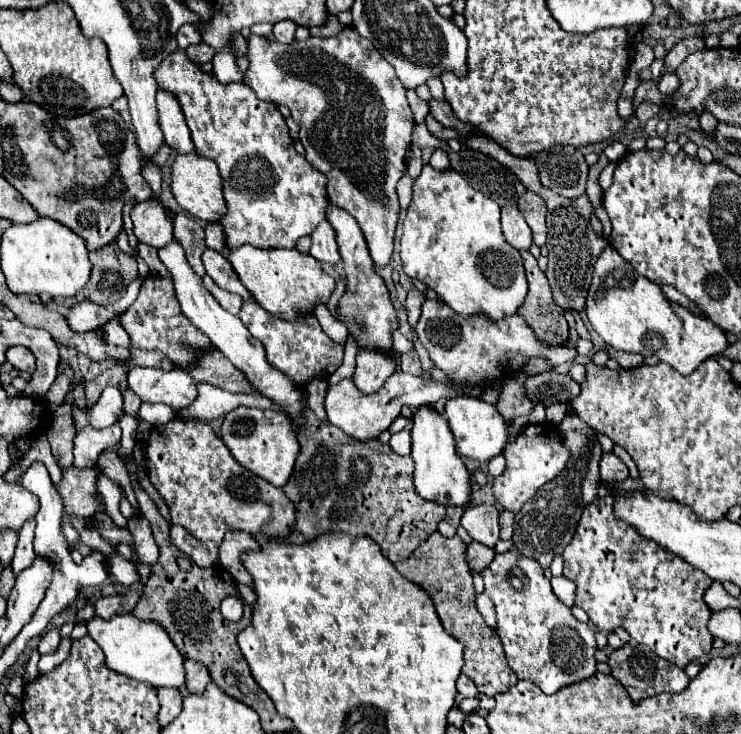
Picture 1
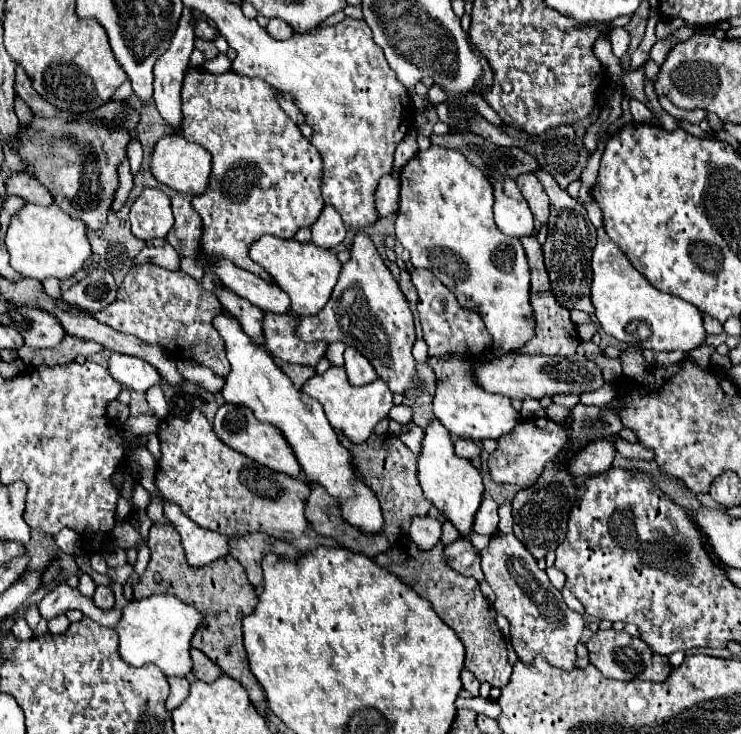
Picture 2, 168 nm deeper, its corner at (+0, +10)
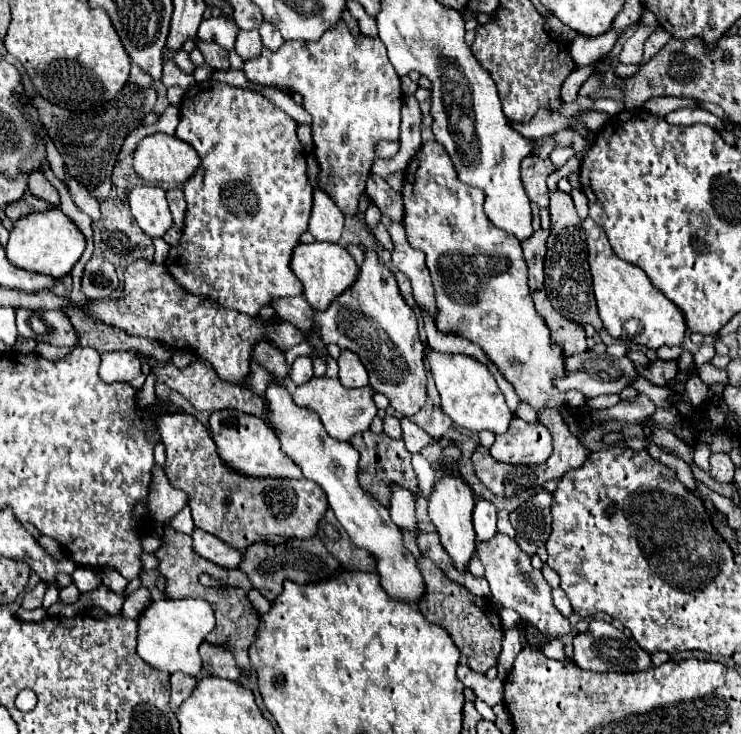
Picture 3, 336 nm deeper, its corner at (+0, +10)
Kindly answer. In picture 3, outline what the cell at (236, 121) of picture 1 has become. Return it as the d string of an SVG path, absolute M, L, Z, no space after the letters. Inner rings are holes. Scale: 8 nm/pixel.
M208 80L206 84L194 84L184 94L184 100L180 104L180 124L178 124L174 136L184 140L186 144L190 144L200 156L200 166L198 166L196 174L184 184L186 216L184 216L182 238L180 238L180 242L176 246L170 246L168 256L166 256L166 268L174 276L174 280L180 284L180 288L184 288L186 292L190 292L194 296L200 294L202 298L210 298L210 300L222 304L224 308L230 308L230 310L236 310L236 312L244 312L250 318L256 318L258 312L264 306L272 306L272 302L278 300L278 298L300 296L304 290L302 290L302 284L296 278L296 274L290 270L290 258L292 258L294 248L300 242L300 234L308 230L308 220L310 220L310 210L312 210L312 186L310 186L308 176L306 176L306 154L304 154L302 144L300 144L298 136L296 136L296 120L290 118L286 112L282 112L278 106L274 106L260 92L234 88L234 86L222 84L222 82Z

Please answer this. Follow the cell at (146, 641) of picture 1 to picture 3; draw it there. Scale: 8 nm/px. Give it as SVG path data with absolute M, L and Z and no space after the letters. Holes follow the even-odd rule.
M182 598L182 600L160 600L152 602L140 616L138 630L138 656L150 666L166 672L184 672L196 676L202 670L202 658L198 654L200 644L214 628L212 606L204 600Z

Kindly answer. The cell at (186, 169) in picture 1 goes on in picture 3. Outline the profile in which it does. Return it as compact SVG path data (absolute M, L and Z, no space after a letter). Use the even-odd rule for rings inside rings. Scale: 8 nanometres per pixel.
M164 132L146 136L132 158L134 172L146 182L184 184L200 166L196 150Z

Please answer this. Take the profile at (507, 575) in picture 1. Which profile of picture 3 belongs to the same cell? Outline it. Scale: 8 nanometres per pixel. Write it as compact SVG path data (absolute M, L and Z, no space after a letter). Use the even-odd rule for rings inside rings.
M496 534L488 542L478 542L476 546L478 558L482 566L486 568L486 580L492 590L492 600L500 602L504 608L512 608L520 614L524 622L532 622L542 634L548 638L558 638L562 634L568 634L572 630L572 624L568 618L564 618L552 604L550 586L544 580L540 570L534 570L530 566L530 556L520 550L520 546L506 534Z

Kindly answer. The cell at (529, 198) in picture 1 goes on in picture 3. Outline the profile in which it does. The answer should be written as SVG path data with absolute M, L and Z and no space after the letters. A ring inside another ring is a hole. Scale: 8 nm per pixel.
M528 156L522 160L522 184L526 188L526 194L530 202L534 202L540 208L548 206L548 188L546 188L546 178L556 172L556 166L552 164L550 158L538 158L538 156Z

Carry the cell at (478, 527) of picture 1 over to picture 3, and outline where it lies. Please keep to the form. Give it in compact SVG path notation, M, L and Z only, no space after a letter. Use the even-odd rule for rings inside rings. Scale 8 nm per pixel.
M478 500L474 508L474 530L476 540L486 542L496 536L496 508L488 500Z

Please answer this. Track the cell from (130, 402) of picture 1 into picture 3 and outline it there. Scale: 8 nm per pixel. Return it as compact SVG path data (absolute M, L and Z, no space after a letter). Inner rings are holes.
M186 506L184 510L180 510L180 512L178 512L178 514L172 518L170 526L172 526L174 530L178 530L178 532L184 532L184 534L192 534L192 530L194 530L194 522L192 522L192 514L190 514L190 508Z

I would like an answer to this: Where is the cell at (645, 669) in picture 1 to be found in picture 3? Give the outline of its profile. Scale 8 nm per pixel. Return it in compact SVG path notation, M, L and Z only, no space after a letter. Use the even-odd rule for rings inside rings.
M590 620L588 632L576 634L574 636L574 664L584 668L584 670L594 670L594 672L636 672L636 670L646 670L652 666L650 654L642 650L634 638L626 638L620 630L616 630L612 624L604 620Z

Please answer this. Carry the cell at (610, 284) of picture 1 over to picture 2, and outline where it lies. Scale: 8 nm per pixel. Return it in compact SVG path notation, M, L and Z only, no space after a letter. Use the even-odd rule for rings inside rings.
M602 228L598 230L598 242L592 256L592 274L592 304L596 308L596 318L608 336L642 350L680 350L684 354L706 342L700 310L686 300L652 288L652 284L644 280L644 274L632 268L632 264Z

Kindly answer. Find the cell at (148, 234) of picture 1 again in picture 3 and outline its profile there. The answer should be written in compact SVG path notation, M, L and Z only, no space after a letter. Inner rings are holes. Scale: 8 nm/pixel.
M136 186L128 194L128 202L132 208L132 216L148 236L164 236L164 232L172 226L172 214L168 210L166 192L160 186Z

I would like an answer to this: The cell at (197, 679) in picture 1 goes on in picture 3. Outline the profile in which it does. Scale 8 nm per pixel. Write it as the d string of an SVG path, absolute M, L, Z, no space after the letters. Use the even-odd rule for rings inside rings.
M204 642L200 646L200 656L204 662L204 672L210 676L218 676L218 678L228 678L228 680L238 680L242 670L236 664L232 652L222 646L222 644L208 644Z

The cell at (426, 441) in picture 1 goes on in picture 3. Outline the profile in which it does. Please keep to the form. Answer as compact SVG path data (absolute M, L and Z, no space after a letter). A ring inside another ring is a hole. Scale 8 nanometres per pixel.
M446 470L442 474L442 478L436 482L436 486L432 490L432 496L430 496L428 516L430 516L436 532L440 534L444 550L448 552L448 556L452 558L454 566L460 572L466 572L468 562L470 562L470 558L476 550L476 536L474 536L474 528L472 528L474 504L476 504L476 498L474 498L472 488L466 484L466 480L460 474L450 472L450 470Z

